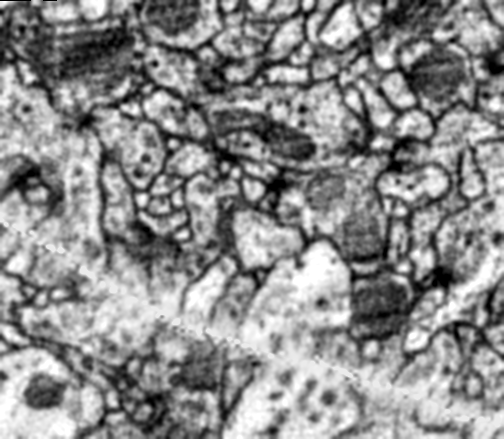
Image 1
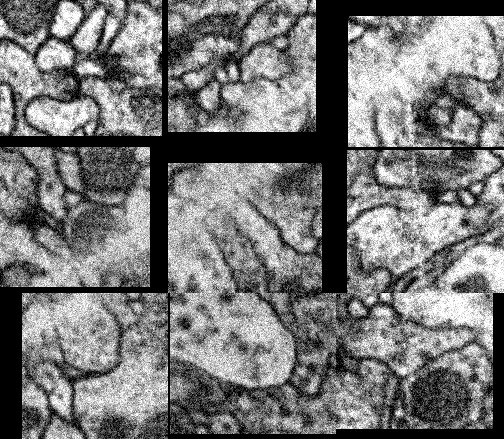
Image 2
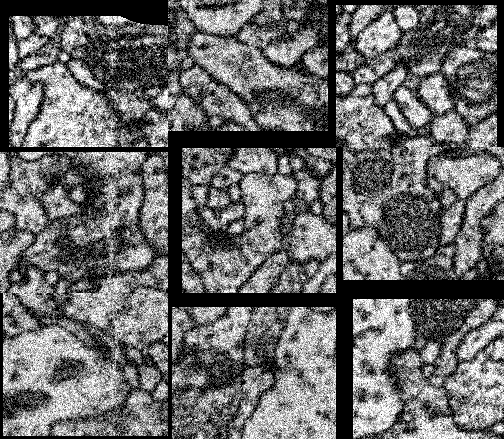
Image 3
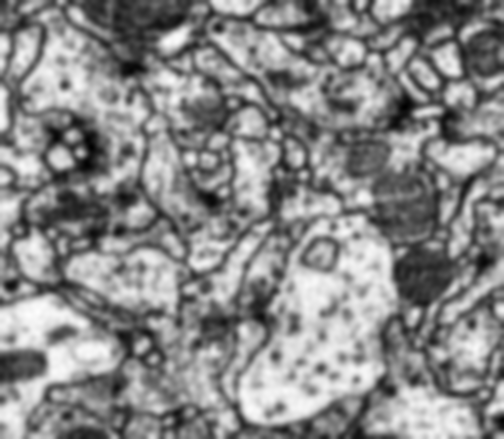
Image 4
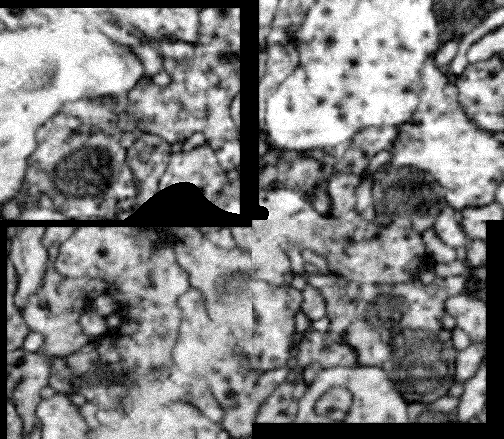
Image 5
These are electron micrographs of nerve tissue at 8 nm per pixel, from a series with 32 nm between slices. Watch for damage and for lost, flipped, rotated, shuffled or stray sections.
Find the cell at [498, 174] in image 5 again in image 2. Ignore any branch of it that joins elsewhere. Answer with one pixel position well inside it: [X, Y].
[111, 409]

